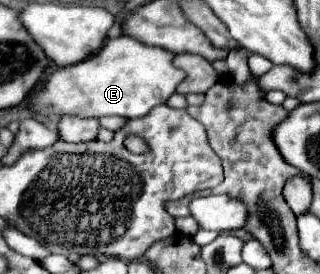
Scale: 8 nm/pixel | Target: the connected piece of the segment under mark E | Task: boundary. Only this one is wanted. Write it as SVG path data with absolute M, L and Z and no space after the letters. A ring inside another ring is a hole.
M122 34L120 38L106 40L94 56L48 74L48 80L30 96L30 108L46 118L52 114L72 114L80 118L142 118L158 104L166 104L184 80L186 72L172 64L174 56L174 52L142 44Z

